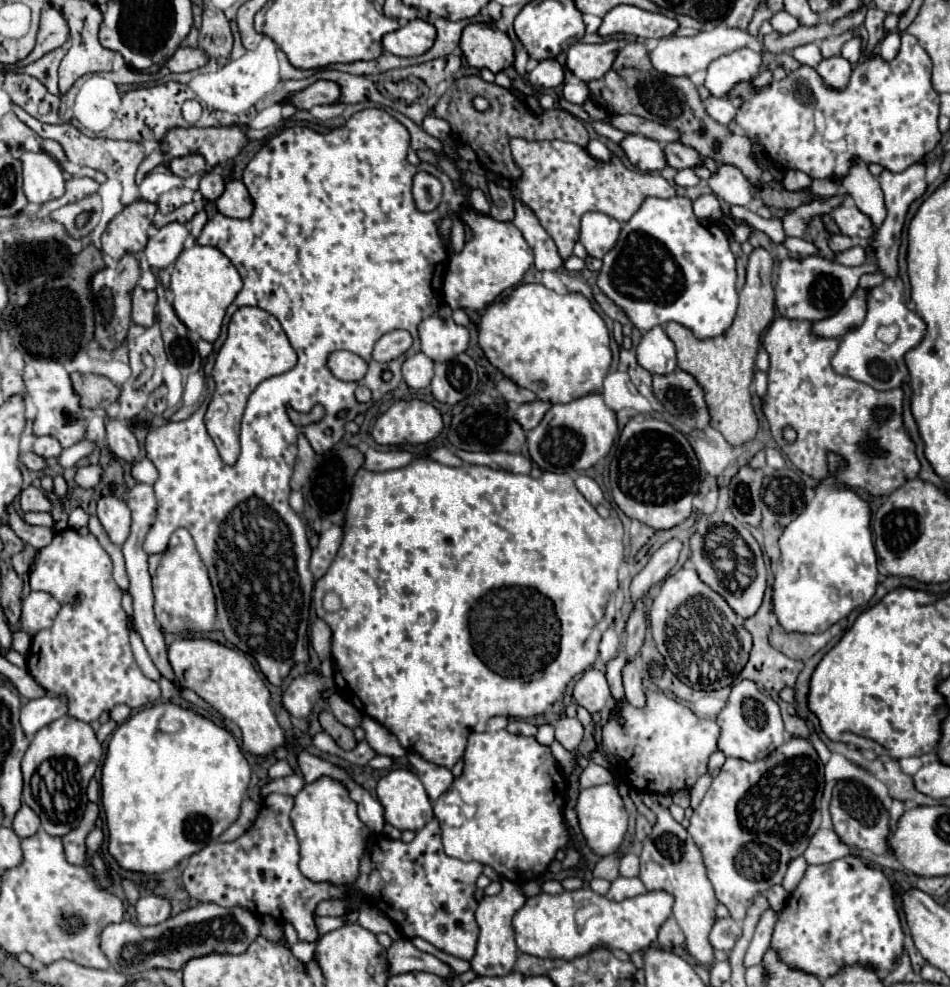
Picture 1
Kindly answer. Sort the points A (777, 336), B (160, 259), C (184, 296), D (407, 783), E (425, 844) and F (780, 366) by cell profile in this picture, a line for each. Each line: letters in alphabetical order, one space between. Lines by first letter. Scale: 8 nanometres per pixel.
A F
B
C
D
E

